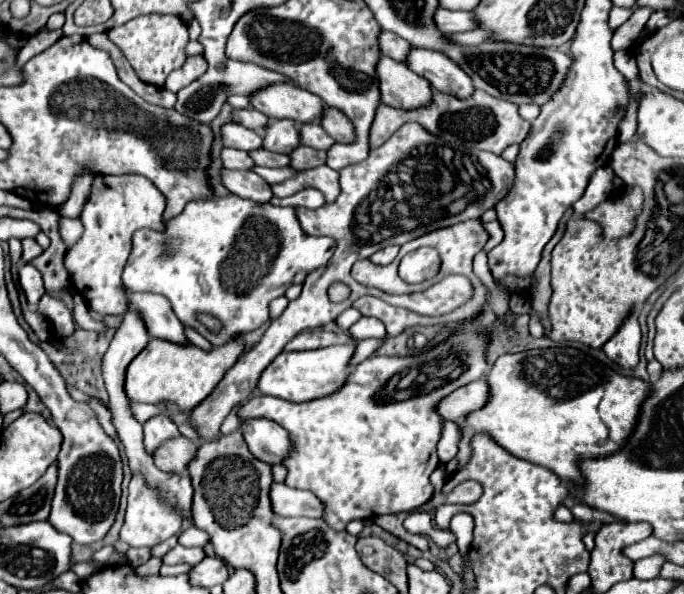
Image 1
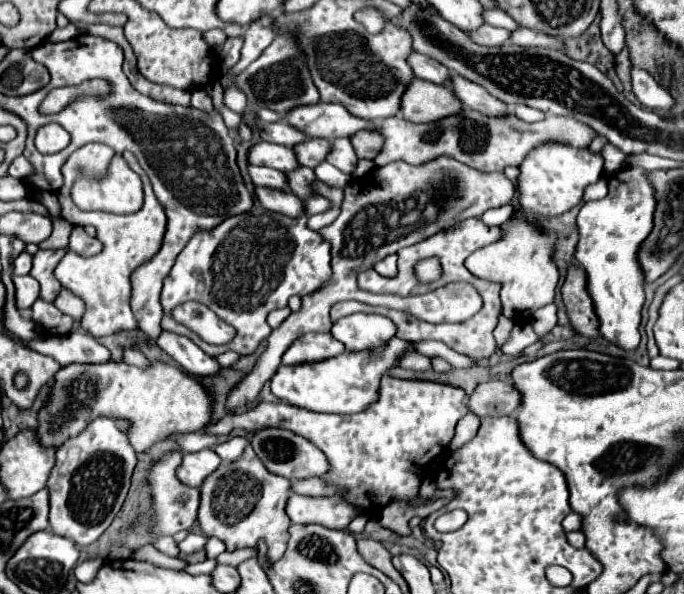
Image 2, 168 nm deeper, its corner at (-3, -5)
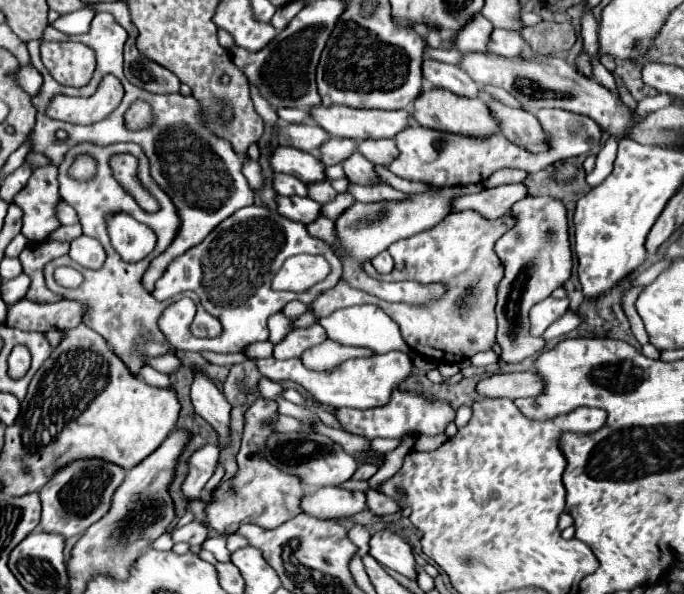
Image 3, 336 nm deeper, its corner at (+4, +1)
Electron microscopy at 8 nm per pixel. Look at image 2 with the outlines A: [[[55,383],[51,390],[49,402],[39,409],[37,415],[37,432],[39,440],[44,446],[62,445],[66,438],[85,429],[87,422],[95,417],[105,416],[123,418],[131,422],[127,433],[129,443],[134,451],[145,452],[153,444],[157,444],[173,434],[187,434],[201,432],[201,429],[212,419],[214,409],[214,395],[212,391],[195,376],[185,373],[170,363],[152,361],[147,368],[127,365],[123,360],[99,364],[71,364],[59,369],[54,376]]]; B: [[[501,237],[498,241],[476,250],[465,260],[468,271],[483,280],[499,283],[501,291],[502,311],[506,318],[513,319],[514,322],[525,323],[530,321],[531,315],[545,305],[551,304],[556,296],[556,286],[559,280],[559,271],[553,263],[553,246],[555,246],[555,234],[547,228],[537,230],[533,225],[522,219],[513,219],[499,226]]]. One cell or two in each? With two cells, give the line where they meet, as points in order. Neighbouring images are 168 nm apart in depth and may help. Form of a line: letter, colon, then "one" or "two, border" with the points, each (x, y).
A: one
B: one

